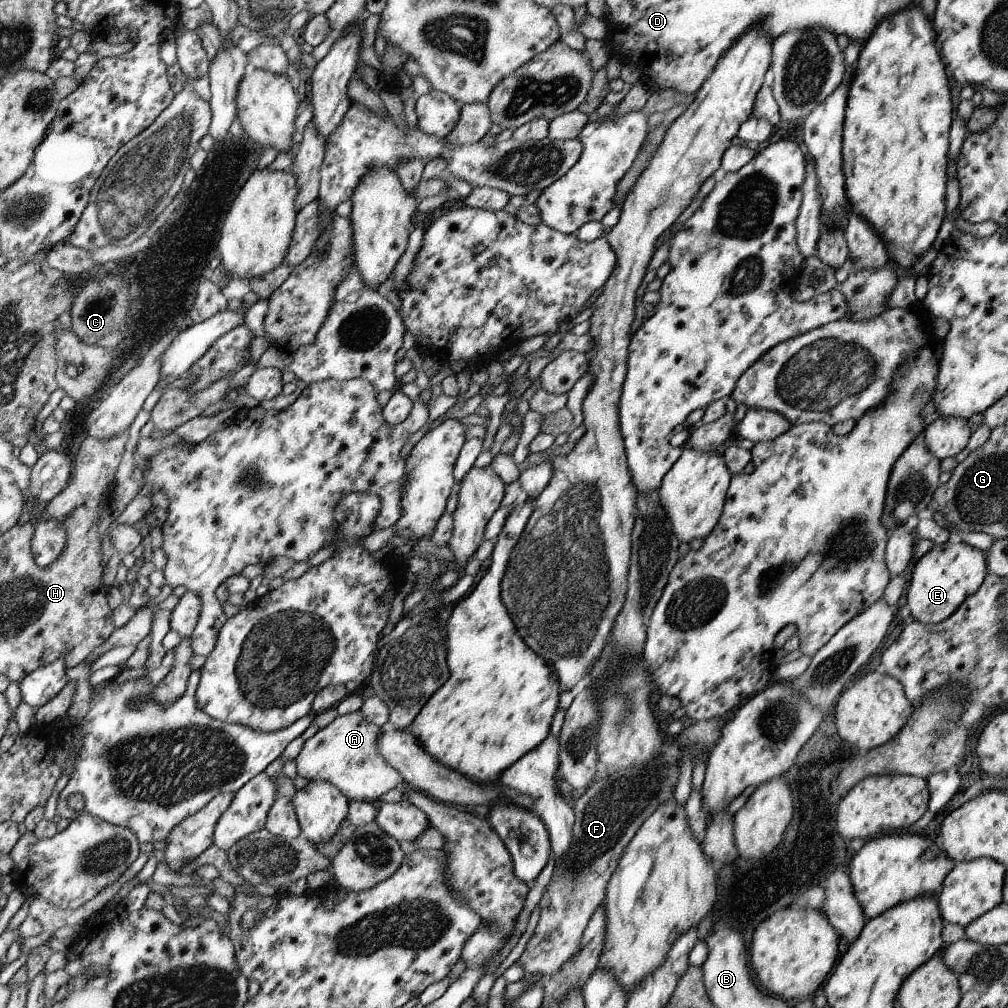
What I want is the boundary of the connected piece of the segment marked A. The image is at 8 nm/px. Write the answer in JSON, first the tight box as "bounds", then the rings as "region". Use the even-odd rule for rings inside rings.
{"bounds":[295,710,404,805],"region":[[[360,710],[338,715],[331,724],[305,741],[295,759],[297,774],[308,781],[333,783],[351,801],[366,801],[378,805],[378,798],[382,794],[404,784],[401,774],[386,762],[376,748],[381,735],[381,727],[368,722]]]}

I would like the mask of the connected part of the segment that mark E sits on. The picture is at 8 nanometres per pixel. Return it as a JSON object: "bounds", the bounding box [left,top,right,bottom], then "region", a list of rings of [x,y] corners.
{"bounds":[902,541,988,625],"region":[[[946,541],[941,545],[933,545],[909,571],[908,582],[902,602],[910,607],[915,620],[933,625],[946,620],[955,610],[974,594],[984,582],[988,573],[986,552],[967,543]]]}

